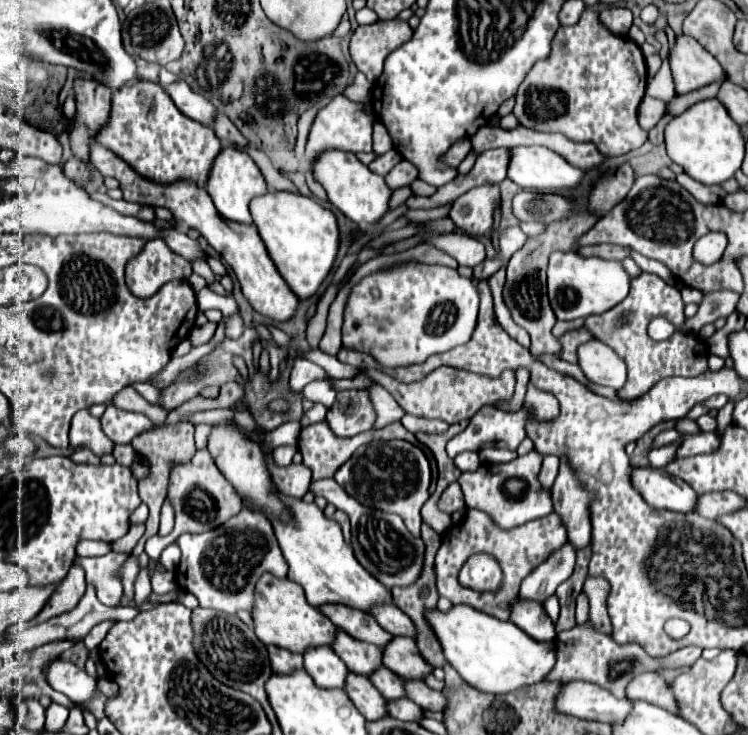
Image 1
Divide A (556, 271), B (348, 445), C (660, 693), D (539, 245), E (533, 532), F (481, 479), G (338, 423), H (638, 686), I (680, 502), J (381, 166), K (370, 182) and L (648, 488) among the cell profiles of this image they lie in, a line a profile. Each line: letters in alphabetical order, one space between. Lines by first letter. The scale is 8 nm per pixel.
A
B
C H
D
E
F
G
I L
J
K

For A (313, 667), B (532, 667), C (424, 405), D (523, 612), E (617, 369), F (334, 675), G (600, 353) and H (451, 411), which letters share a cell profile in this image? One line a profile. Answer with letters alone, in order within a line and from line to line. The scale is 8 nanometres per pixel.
A F
B
C H
D
E G

